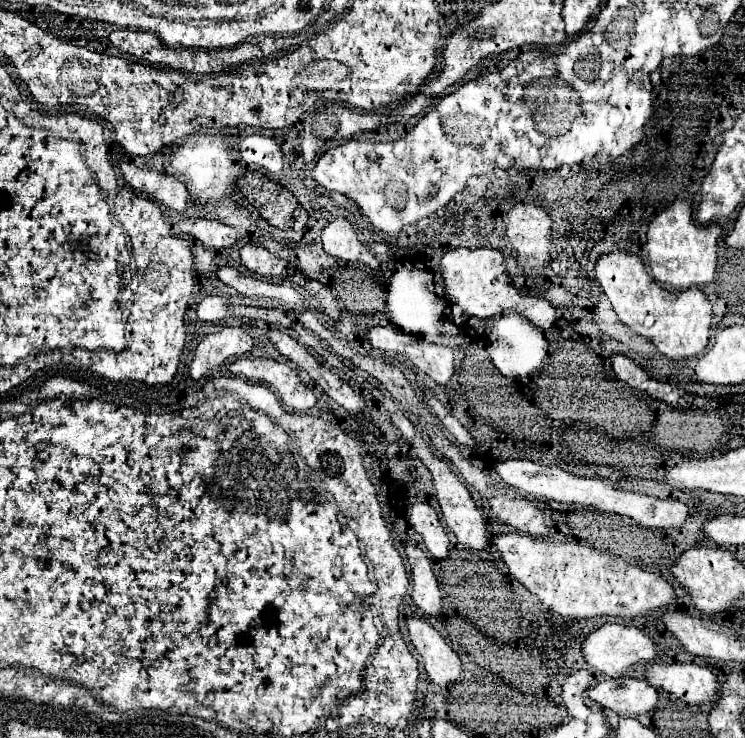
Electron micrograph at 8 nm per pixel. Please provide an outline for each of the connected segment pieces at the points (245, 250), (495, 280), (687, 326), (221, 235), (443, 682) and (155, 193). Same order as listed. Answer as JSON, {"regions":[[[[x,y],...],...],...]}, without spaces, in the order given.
{"regions":[[[[241,244],[241,264],[251,272],[265,276],[265,278],[285,278],[289,274],[289,264],[283,258],[273,256],[263,246],[255,244]]],[[[453,248],[443,256],[441,272],[445,278],[447,294],[467,314],[473,314],[477,318],[489,318],[499,312],[519,312],[539,328],[551,328],[557,320],[555,308],[549,300],[539,294],[529,294],[525,288],[517,290],[517,286],[509,280],[503,252],[497,248]]],[[[613,250],[597,258],[597,280],[601,280],[601,288],[605,296],[609,296],[611,308],[615,310],[617,318],[627,324],[633,332],[649,338],[657,350],[671,358],[691,358],[701,354],[709,342],[709,328],[711,328],[711,302],[699,288],[687,290],[667,290],[661,288],[645,270],[643,260],[637,254],[625,250]]],[[[182,220],[173,225],[174,234],[191,234],[199,238],[209,248],[227,250],[233,248],[237,242],[237,234],[233,228],[217,222],[217,220]]],[[[417,616],[407,618],[407,628],[413,646],[423,658],[423,666],[430,680],[440,686],[449,686],[453,680],[461,678],[461,660],[457,660],[457,652],[445,644],[441,638],[441,618],[421,620]]],[[[121,162],[121,172],[131,188],[141,190],[157,202],[179,212],[185,212],[189,208],[187,188],[177,178],[153,170],[141,170],[129,162]]]]}

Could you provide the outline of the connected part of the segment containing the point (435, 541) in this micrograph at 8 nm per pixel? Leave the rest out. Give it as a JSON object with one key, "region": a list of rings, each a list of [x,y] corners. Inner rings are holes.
{"region":[[[413,504],[409,510],[409,522],[423,536],[423,542],[435,560],[445,558],[449,554],[449,536],[439,522],[437,512],[429,504]]]}

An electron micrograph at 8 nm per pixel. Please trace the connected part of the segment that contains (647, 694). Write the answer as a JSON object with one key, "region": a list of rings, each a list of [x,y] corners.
{"region":[[[607,678],[597,682],[587,692],[587,696],[593,702],[601,704],[603,708],[609,708],[621,716],[639,716],[639,714],[651,714],[655,710],[659,694],[645,680]]]}

